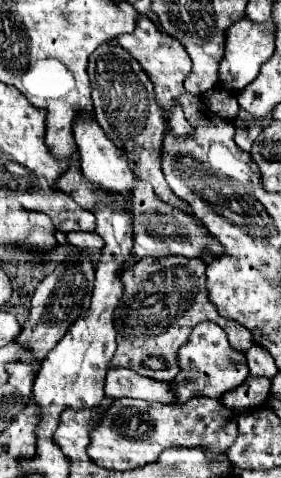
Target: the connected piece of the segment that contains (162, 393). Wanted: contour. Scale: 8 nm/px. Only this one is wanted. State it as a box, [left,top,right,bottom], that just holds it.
[104,366,174,402]

